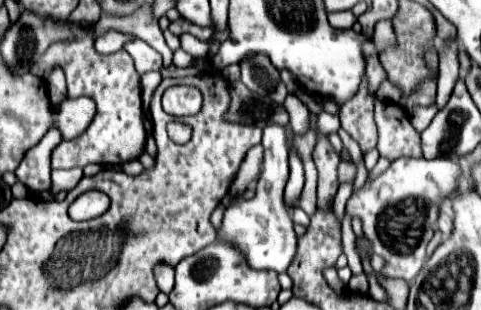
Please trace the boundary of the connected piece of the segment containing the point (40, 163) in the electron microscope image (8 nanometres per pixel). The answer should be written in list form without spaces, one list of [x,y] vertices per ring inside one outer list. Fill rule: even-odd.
[[[50,129],[46,137],[32,147],[26,157],[22,159],[20,167],[16,169],[18,179],[32,191],[50,191],[52,189],[52,179],[50,179],[50,151],[60,143],[60,133],[56,129]]]

